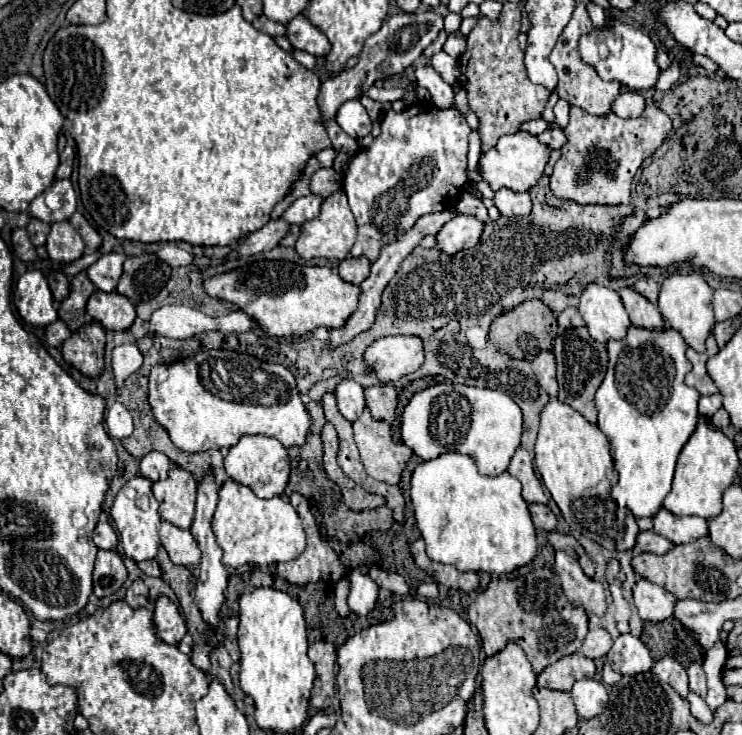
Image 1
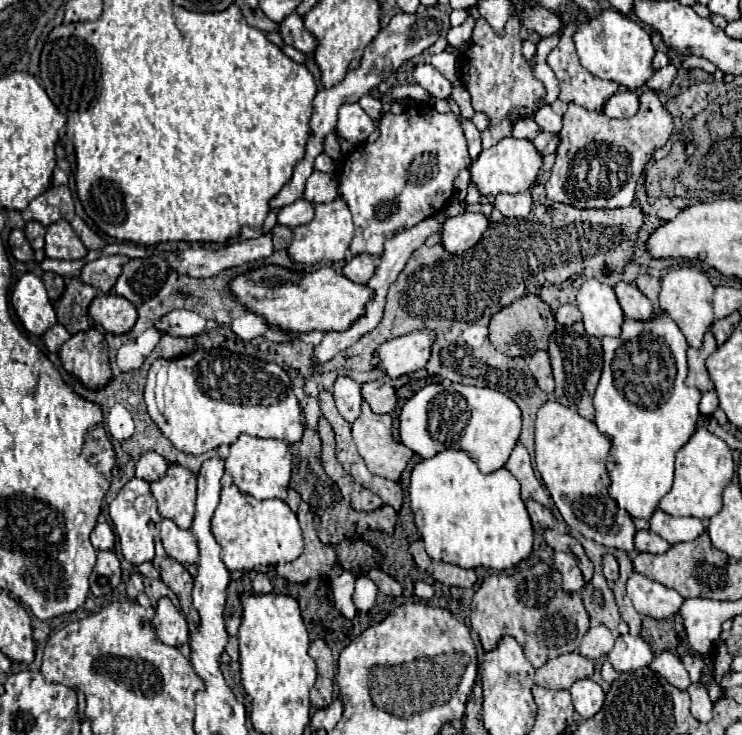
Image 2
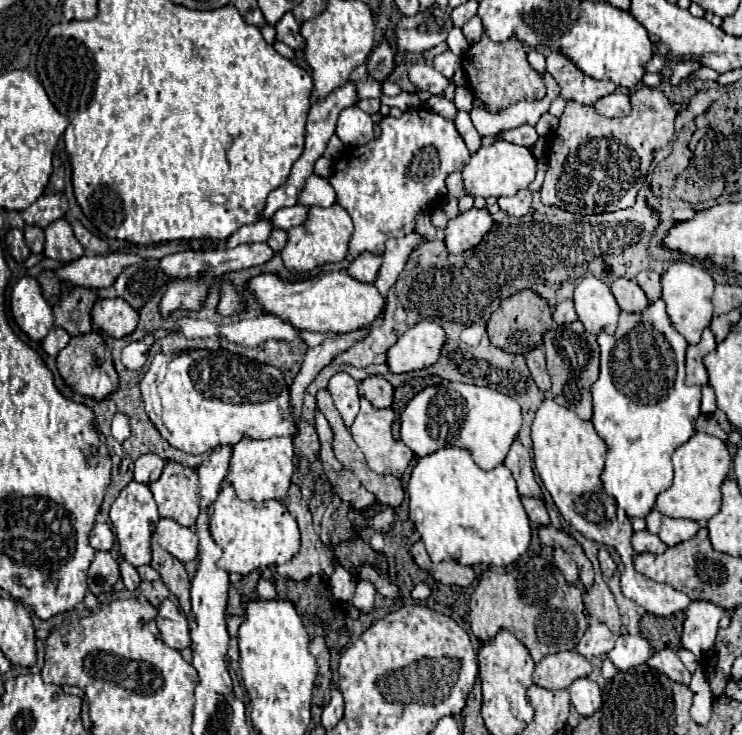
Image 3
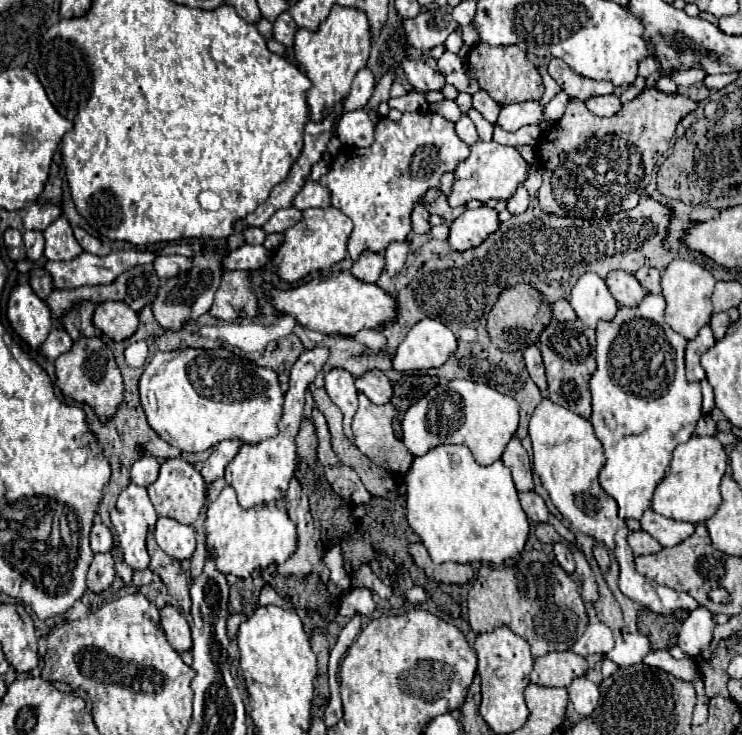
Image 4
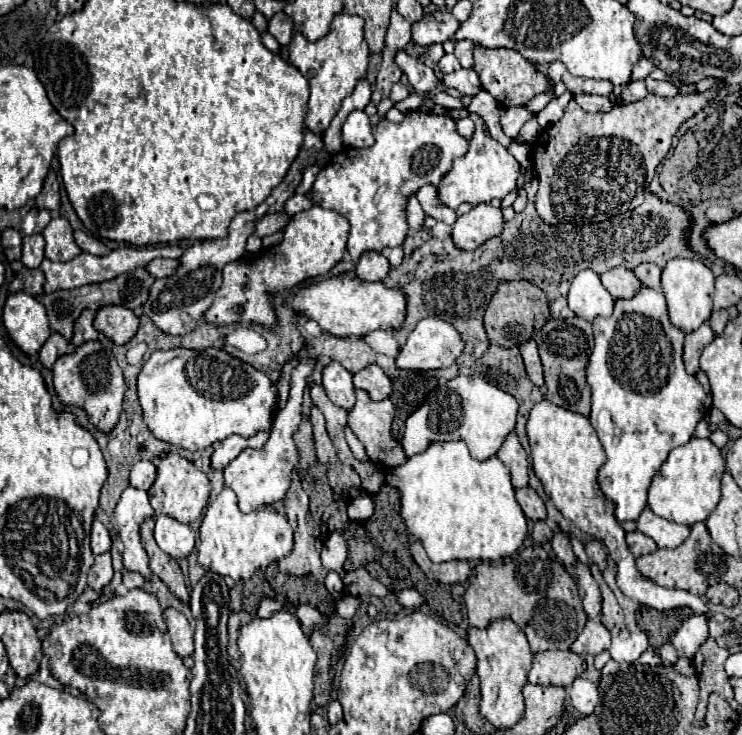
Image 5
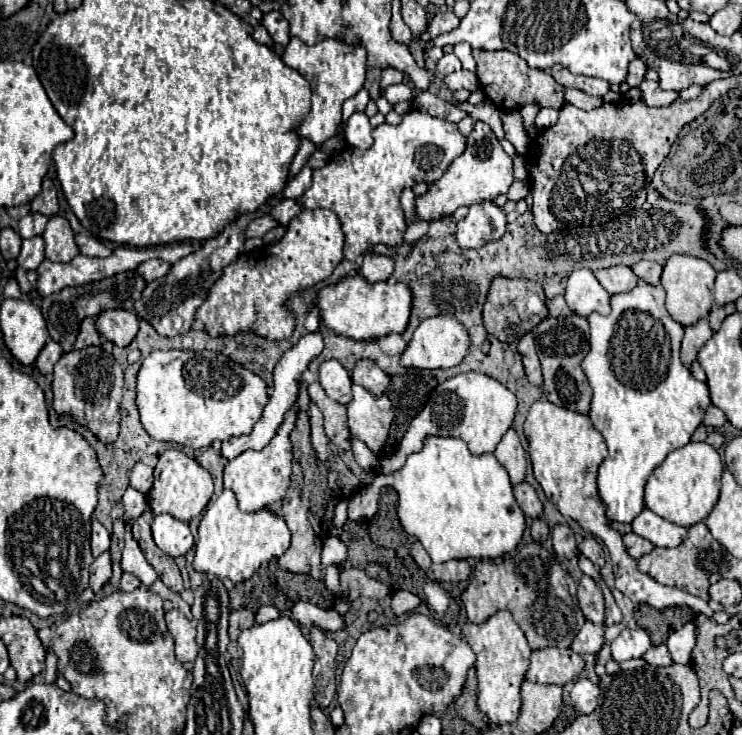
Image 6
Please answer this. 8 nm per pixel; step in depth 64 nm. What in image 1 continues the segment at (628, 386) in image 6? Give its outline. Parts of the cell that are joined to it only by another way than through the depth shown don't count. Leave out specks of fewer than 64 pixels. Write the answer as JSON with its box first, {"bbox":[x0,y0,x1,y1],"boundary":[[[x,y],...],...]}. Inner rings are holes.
{"bbox":[596,326,700,518],"boundary":[[[632,326],[622,340],[608,342],[608,372],[596,392],[598,428],[612,446],[612,458],[620,474],[612,498],[636,518],[654,516],[670,492],[676,458],[698,422],[700,394],[686,386],[684,376],[692,370],[686,358],[684,338],[666,328],[662,332]],[[628,400],[638,400],[638,408]]]}

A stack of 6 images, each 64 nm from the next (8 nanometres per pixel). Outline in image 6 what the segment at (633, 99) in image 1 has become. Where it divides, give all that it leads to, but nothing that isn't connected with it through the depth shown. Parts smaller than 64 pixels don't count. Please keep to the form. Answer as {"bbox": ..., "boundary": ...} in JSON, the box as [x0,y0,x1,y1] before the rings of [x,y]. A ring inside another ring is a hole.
{"bbox":[564,88,602,110],"boundary":[[[566,88],[564,90],[564,100],[578,106],[580,110],[592,110],[592,108],[598,108],[602,106],[602,98],[598,96],[588,96],[586,92],[582,90],[576,90],[576,88]]]}

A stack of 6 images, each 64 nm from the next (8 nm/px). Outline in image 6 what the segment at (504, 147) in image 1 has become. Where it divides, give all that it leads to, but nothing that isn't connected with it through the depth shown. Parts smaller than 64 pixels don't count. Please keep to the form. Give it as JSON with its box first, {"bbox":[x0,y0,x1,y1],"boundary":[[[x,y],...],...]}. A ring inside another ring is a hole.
{"bbox":[416,122,514,220],"boundary":[[[476,122],[474,130],[468,136],[468,146],[462,156],[458,156],[440,180],[430,184],[428,192],[416,198],[416,210],[420,220],[438,220],[440,216],[454,214],[458,206],[472,206],[484,200],[494,200],[500,194],[506,194],[514,182],[514,164],[512,158],[502,150],[494,132],[486,122]]]}

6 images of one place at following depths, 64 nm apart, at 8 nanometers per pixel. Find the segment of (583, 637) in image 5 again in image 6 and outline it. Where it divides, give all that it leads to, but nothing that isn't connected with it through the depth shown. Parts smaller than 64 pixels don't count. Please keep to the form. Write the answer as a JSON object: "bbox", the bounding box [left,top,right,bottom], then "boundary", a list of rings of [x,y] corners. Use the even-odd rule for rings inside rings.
{"bbox":[572,620,604,654],"boundary":[[[586,620],[586,624],[582,626],[582,630],[576,634],[574,642],[572,642],[572,650],[576,654],[598,654],[604,646],[604,626],[600,624],[592,624],[590,620]]]}

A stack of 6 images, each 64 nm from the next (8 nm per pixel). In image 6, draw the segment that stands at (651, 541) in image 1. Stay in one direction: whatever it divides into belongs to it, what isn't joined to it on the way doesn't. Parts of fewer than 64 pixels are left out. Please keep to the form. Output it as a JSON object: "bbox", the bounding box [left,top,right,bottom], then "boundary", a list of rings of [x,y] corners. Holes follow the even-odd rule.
{"bbox":[624,532,654,560],"boundary":[[[630,532],[630,534],[624,536],[624,546],[626,546],[628,554],[630,554],[632,558],[636,558],[636,560],[638,560],[640,556],[652,552],[652,548],[654,548],[654,544],[652,544],[650,540],[646,540],[646,538],[642,538],[642,536],[634,534],[634,532]]]}

